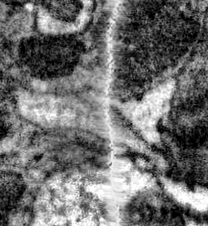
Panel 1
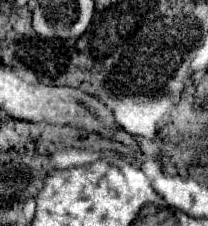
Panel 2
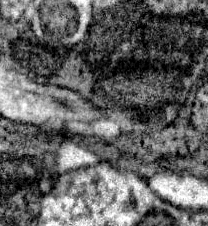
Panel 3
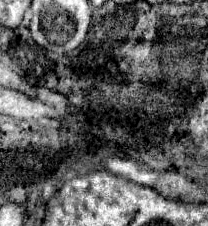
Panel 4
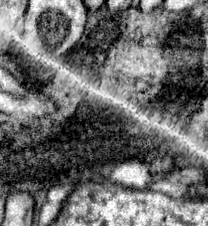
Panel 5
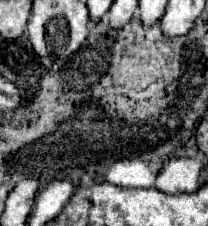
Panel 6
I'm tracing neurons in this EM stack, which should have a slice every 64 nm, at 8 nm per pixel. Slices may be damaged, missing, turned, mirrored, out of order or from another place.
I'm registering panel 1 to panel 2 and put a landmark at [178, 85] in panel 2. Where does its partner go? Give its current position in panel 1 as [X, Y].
[178, 81]

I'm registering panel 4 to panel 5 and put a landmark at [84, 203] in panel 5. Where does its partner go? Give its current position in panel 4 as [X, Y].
[80, 201]

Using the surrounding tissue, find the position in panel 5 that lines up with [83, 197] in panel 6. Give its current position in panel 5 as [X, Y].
[87, 199]

